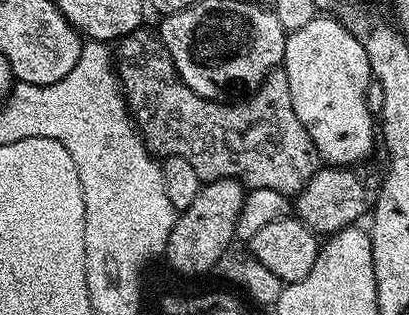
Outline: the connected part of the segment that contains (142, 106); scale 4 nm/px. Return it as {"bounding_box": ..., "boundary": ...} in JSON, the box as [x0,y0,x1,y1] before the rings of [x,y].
{"bounding_box":[113,29,319,197],"boundary":[[[140,29],[123,36],[114,48],[113,62],[128,112],[148,151],[156,157],[185,157],[203,183],[236,179],[247,189],[277,189],[277,193],[294,197],[319,170],[319,151],[305,125],[301,125],[301,117],[297,117],[293,109],[289,77],[283,70],[270,71],[263,82],[248,94],[251,95],[248,99],[240,103],[227,103],[231,101],[206,99],[193,93],[193,89],[181,81],[163,40],[154,30]]]}

